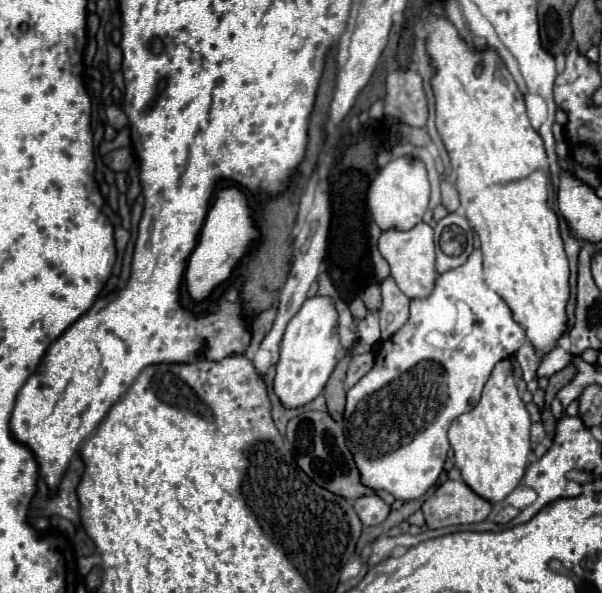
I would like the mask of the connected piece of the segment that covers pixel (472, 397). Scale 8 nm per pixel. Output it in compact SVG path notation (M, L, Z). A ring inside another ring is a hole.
M473 250L459 268L441 274L431 296L411 300L409 310L405 326L393 338L381 342L371 372L347 392L343 420L347 448L361 470L361 482L375 490L387 490L397 500L415 500L437 482L449 452L447 430L451 422L477 404L495 364L513 356L525 340L525 330L513 320L507 302L485 284L479 250Z

